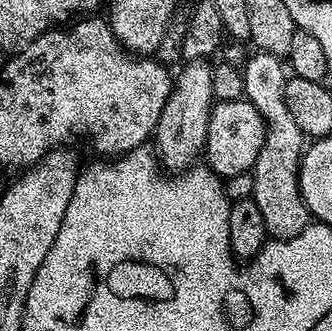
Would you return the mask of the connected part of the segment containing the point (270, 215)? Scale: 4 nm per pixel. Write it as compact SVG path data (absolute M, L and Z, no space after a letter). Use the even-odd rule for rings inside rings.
M255 51L253 55L254 57L247 62L246 68L244 67L242 72L243 86L245 88L244 96L245 99L252 102L252 106L256 106L256 110L260 110L262 119L266 122L266 137L264 138L264 146L260 146L260 154L256 154L256 162L252 169L254 178L252 197L256 206L260 208L267 233L273 239L287 240L288 238L296 238L296 234L300 234L312 222L308 206L300 194L300 182L298 181L298 167L302 165L304 137L300 126L296 126L296 118L292 118L292 110L288 110L284 98L282 87L286 85L288 79L287 65L279 57L267 52Z

